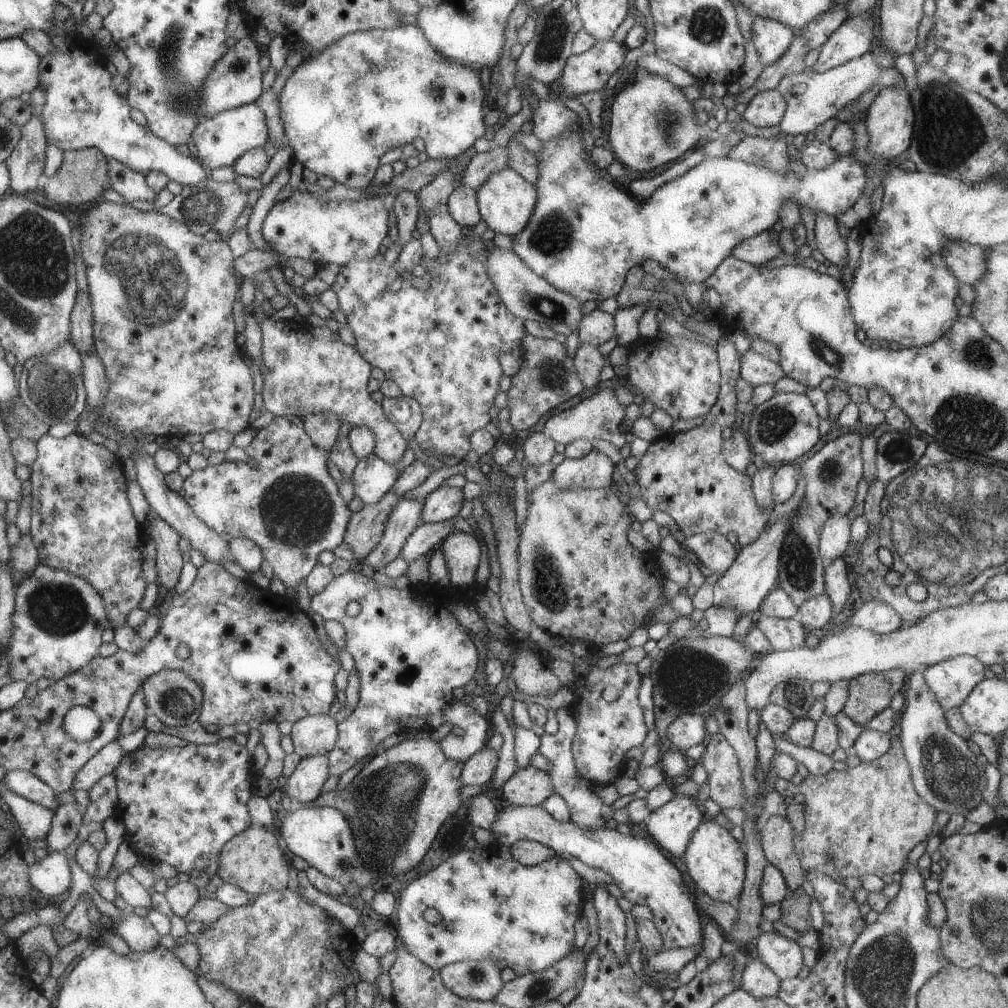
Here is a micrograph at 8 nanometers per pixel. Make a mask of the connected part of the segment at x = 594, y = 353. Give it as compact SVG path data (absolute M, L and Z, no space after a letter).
M584 343L580 344L572 362L583 389L591 389L598 385L599 374L606 365L606 361L597 348Z

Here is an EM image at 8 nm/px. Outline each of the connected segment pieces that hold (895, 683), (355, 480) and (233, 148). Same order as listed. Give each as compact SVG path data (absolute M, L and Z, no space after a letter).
M890 669L850 679L848 698L841 712L857 725L864 726L873 716L889 707L890 699L901 690L905 675L902 669Z
M407 447L398 464L391 465L382 462L372 453L361 458L356 463L351 475L353 493L363 505L373 505L391 489L401 470L415 461L413 452Z
M255 102L248 103L230 110L222 111L212 118L199 120L192 131L191 141L195 146L197 160L205 170L220 167L233 167L233 164L245 153L254 147L263 147L268 140L264 113Z

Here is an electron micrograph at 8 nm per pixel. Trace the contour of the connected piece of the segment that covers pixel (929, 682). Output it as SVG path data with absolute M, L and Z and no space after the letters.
M958 655L925 668L922 678L941 709L959 707L967 694L988 675L977 658Z

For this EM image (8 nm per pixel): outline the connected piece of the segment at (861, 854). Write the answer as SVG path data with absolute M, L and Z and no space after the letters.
M896 735L890 738L889 749L876 760L872 762L860 761L855 768L848 768L846 770L827 772L822 776L807 776L799 784L799 792L803 794L803 806L804 806L804 820L805 826L801 832L795 832L794 838L792 839L793 851L796 852L801 869L807 873L818 873L828 878L831 878L834 882L843 884L846 878L852 876L853 878L860 878L863 875L871 874L877 877L882 877L883 875L892 875L895 872L900 873L903 866L907 861L907 854L921 841L927 838L927 835L931 832L931 826L933 826L933 821L936 818L936 811L930 808L921 798L916 794L914 790L910 773L908 770L908 765L906 764L903 750L900 744L900 738Z

